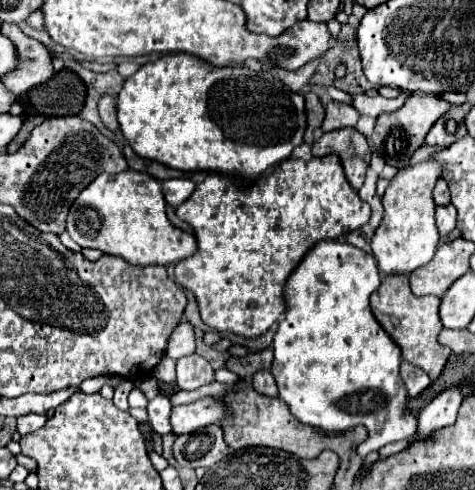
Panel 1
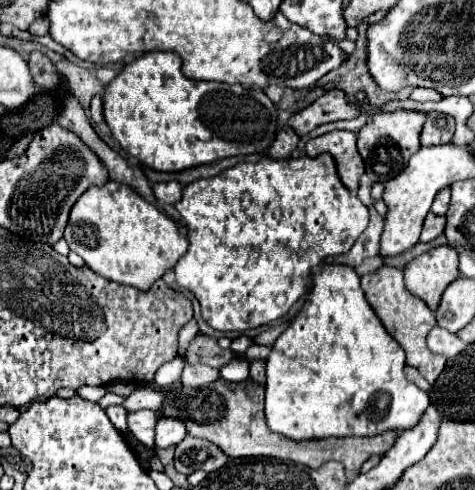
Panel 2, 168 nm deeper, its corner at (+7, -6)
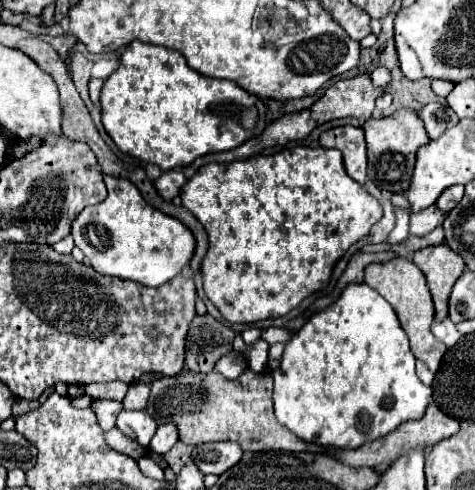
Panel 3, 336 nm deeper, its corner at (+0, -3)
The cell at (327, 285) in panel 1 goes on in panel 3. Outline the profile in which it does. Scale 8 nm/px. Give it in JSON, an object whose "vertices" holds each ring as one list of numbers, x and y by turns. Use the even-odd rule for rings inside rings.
{"vertices":[[349,284,333,306,309,318,287,342,281,366,273,372,273,378,277,420,303,442,335,450,359,448,393,432,407,420,417,420,431,398,431,388,415,374,415,356,409,350,409,340,399,326,397,314,367,284]]}

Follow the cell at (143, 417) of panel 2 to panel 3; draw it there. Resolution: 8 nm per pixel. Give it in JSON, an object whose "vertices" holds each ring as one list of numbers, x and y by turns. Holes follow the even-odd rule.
{"vertices":[[137,410,137,412,121,412,117,416,115,426,129,438,133,438,139,446,147,448,147,444,151,442,151,436,155,434,155,420,151,420,151,416,147,416,147,412]]}

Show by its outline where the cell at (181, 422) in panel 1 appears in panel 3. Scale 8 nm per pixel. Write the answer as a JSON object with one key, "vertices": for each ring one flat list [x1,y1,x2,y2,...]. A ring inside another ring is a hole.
{"vertices":[[167,422,167,424,161,424,153,436,153,440,149,442,149,450,155,452,155,454,165,454,171,450,171,446,177,442,177,428,175,424]]}

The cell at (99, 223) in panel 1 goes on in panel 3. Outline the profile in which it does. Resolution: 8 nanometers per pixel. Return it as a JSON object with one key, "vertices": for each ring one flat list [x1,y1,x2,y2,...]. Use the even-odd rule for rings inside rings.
{"vertices":[[105,174,107,198,91,208,84,208,73,220,71,236,81,248,87,262,99,272,141,282,145,286,161,286,177,276,189,264,195,252,195,238,179,220,151,208,139,190,125,178]]}

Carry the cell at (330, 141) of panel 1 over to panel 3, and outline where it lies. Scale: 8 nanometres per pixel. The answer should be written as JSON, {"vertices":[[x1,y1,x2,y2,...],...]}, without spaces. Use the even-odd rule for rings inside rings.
{"vertices":[[339,126,325,130,319,138,319,144,323,148,337,148,343,152,343,162,347,174,357,180,359,184,365,184,367,178,367,152,365,152,365,136,363,128,353,126]]}

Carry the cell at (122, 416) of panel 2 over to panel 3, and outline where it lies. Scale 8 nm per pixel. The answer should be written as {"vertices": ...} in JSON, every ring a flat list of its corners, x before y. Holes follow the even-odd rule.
{"vertices":[[93,400,91,410,95,412,99,426,103,430,111,430,111,428,115,428,115,416,123,408,121,408,121,402,115,402,115,400]]}

